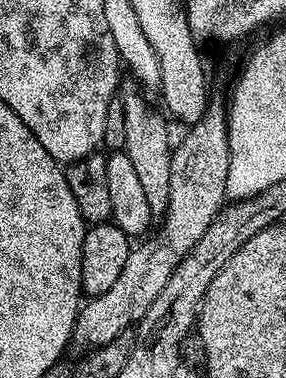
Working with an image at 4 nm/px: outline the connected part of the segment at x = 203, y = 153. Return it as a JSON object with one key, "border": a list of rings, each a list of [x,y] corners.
{"border":[[[216,102],[209,103],[202,119],[191,125],[187,132],[188,136],[182,137],[180,144],[178,140],[178,143],[172,149],[172,157],[170,158],[170,202],[162,217],[164,230],[160,236],[154,237],[153,240],[148,240],[145,244],[138,245],[137,248],[135,245],[129,251],[126,266],[122,266],[122,274],[118,274],[114,286],[110,286],[110,290],[106,290],[106,294],[91,297],[81,307],[79,314],[76,315],[76,325],[72,331],[70,341],[73,349],[75,347],[84,348],[83,350],[101,348],[110,342],[114,342],[114,338],[118,338],[118,334],[127,332],[133,326],[139,324],[146,314],[146,310],[150,310],[154,298],[158,298],[158,294],[162,294],[162,286],[166,286],[166,282],[170,282],[170,274],[174,274],[178,262],[182,262],[182,258],[186,258],[186,254],[190,254],[190,250],[194,250],[198,238],[202,238],[202,234],[206,234],[206,226],[210,226],[210,222],[214,222],[214,218],[224,207],[228,194],[226,178],[230,170],[228,114],[225,105],[223,103],[221,105],[216,104]]]}

